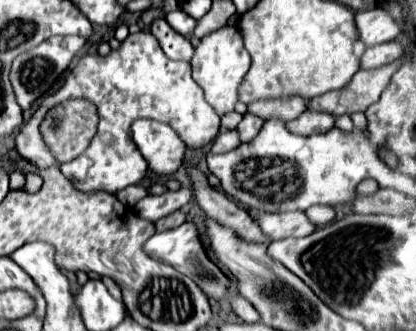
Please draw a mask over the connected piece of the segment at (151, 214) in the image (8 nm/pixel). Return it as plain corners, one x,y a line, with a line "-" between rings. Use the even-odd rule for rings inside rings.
181,186
179,190
169,190
161,196
145,196
143,200
139,200
135,204
135,212
139,208
139,216
149,220
149,222
157,222
159,218
165,218
167,214
179,210
181,206
185,206
189,200
193,198
191,188

